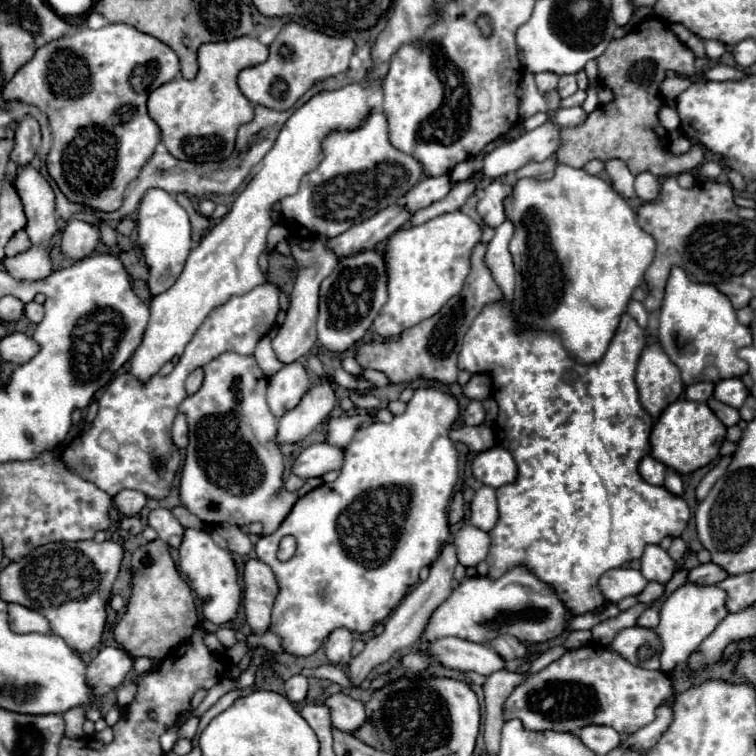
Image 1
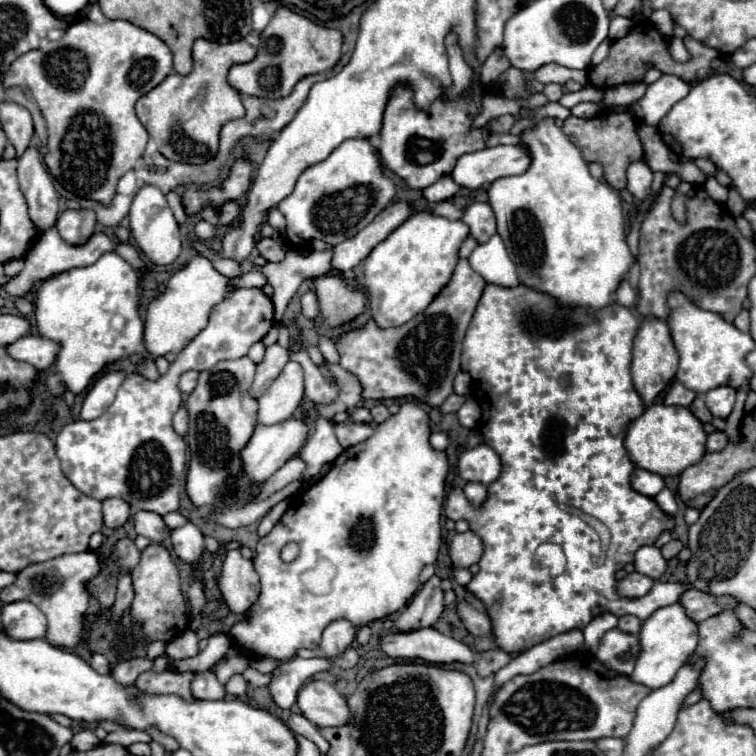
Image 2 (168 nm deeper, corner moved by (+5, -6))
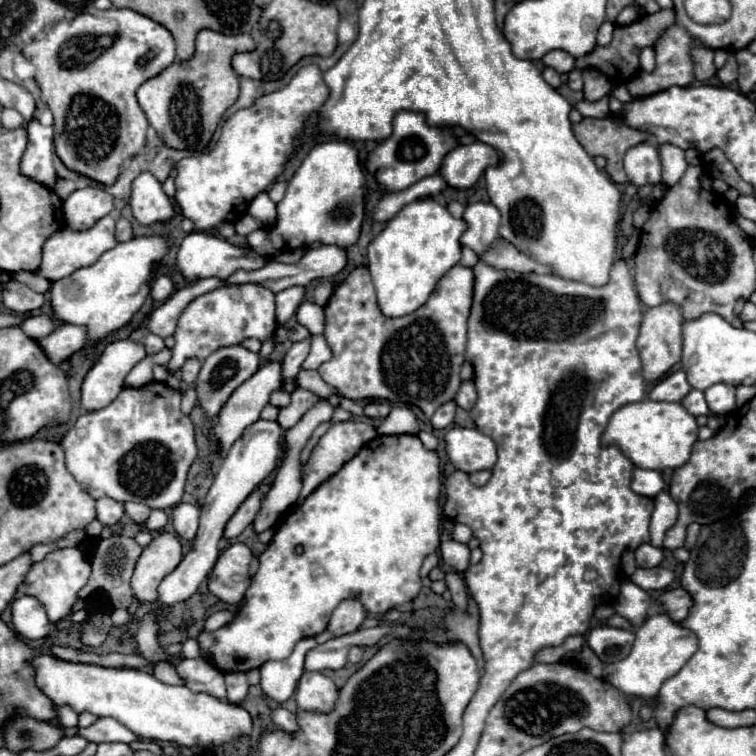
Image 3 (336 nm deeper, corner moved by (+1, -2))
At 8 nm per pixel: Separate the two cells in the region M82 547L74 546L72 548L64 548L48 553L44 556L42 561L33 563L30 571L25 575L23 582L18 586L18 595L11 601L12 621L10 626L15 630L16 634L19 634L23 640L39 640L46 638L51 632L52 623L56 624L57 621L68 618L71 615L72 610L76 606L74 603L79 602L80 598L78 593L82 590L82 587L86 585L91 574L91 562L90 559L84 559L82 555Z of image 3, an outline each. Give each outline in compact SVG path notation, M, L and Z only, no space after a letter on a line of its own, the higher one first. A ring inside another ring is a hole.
M74 546L48 553L42 561L33 563L30 571L25 575L22 584L18 586L18 595L23 594L36 597L42 603L48 618L54 624L71 615L72 610L76 607L72 607L72 605L76 601L80 601L78 593L86 585L91 574L90 559L88 557L84 559L84 555L82 555L80 550L83 550L82 547Z
M17 595L10 605L12 608L10 626L23 640L44 639L50 634L53 622L36 597Z

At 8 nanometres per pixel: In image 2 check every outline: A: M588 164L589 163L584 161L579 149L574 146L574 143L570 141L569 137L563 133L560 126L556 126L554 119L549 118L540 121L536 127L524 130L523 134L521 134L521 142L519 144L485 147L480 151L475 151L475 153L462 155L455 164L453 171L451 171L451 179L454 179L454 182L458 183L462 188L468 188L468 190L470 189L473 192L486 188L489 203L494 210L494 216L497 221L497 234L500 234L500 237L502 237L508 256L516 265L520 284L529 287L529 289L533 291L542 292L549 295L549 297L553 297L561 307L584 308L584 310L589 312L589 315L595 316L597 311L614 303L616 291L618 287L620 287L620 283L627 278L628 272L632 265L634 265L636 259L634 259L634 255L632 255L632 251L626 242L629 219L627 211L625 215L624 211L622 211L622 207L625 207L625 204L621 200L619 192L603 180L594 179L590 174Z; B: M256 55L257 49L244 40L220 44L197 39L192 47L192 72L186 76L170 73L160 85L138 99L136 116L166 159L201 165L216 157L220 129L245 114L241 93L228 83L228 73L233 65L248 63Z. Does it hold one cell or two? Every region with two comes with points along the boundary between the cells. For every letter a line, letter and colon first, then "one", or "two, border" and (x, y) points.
A: two, border (520, 142), (528, 149), (531, 158), (527, 169), (521, 174), (496, 178), (485, 187)
B: one

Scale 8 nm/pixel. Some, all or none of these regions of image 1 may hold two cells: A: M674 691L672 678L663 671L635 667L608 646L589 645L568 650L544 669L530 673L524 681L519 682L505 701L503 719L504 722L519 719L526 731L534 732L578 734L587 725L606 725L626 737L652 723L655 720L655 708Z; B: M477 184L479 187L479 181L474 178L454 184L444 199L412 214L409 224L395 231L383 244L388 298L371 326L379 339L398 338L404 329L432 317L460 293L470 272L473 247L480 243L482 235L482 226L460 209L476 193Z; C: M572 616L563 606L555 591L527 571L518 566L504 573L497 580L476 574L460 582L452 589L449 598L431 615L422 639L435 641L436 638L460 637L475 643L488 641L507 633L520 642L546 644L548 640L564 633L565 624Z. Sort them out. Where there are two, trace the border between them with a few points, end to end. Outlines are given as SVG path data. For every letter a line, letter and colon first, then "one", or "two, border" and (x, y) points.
A: one
B: two, border (459, 210), (444, 212), (421, 224), (408, 224)
C: one

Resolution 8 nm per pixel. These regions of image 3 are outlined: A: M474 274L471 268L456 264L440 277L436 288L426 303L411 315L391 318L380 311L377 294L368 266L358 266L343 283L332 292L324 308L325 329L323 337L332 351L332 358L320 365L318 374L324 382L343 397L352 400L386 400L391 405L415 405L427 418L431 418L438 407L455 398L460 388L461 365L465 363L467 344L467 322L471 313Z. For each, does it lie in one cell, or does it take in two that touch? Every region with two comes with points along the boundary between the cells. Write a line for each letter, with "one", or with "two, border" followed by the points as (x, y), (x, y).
A: one

